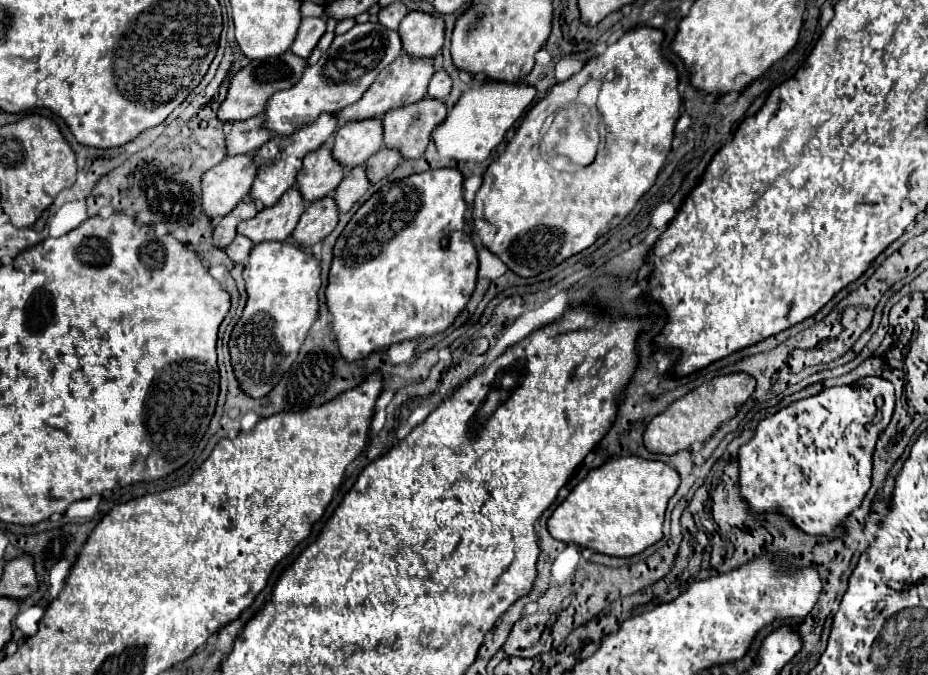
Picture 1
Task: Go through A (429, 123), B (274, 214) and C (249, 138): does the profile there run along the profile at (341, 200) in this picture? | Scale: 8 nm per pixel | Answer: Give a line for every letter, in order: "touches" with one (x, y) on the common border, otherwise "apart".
A: apart
B: apart
C: apart

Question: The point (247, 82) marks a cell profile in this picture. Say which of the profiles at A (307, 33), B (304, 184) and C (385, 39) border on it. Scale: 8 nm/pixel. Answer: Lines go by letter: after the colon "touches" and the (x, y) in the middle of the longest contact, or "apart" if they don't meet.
A: touches (297, 55)
B: apart
C: touches (284, 89)

